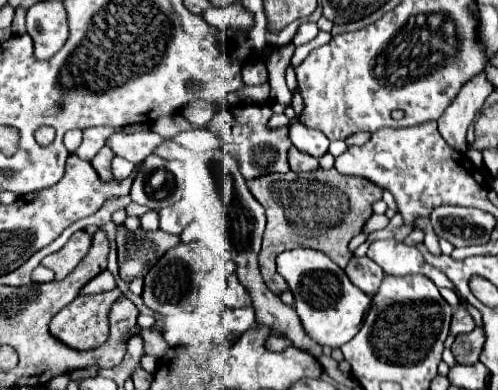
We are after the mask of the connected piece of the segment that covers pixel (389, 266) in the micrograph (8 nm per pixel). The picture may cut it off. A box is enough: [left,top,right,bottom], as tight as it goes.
[366,240,468,306]

